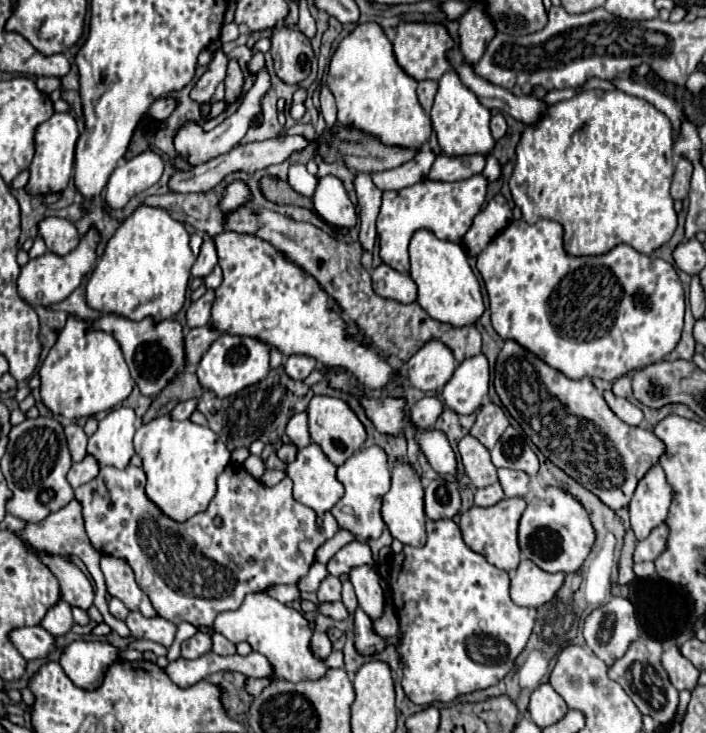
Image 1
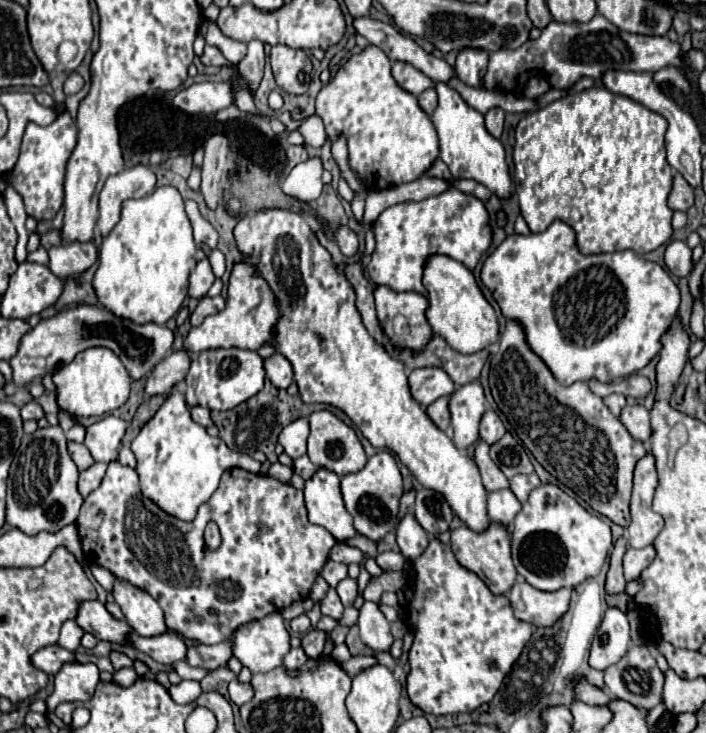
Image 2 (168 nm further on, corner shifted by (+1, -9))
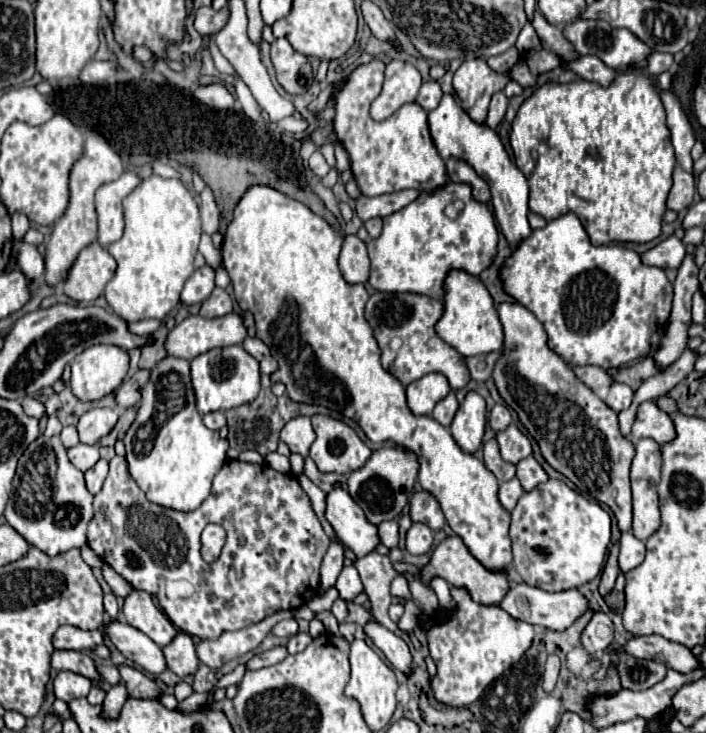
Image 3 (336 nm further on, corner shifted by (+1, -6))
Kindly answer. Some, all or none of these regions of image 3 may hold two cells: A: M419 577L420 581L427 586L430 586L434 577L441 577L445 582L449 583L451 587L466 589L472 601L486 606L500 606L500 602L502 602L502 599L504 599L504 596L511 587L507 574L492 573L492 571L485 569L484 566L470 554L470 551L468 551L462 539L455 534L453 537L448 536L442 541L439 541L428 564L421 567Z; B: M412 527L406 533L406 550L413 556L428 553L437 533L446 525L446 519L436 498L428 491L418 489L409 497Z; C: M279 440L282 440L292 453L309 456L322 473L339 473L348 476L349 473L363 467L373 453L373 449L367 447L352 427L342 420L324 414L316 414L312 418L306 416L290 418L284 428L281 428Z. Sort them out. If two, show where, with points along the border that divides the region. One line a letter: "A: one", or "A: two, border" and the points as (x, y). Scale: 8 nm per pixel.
A: one
B: two, border (413, 523), (423, 522), (436, 533)
C: two, border (311, 418), (311, 429), (315, 436), (308, 449), (309, 455)

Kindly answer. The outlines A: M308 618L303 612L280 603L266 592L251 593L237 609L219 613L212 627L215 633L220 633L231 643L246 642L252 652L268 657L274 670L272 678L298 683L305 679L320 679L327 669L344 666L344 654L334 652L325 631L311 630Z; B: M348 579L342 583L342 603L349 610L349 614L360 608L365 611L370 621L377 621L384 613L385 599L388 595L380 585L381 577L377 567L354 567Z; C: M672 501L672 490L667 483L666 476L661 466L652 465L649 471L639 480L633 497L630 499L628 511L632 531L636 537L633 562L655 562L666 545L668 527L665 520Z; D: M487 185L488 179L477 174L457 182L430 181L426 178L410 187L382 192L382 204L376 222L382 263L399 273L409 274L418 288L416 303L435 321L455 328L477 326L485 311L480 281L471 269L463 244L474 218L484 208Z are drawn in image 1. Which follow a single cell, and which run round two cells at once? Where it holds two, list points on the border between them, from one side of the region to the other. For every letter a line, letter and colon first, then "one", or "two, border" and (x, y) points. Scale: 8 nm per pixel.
A: two, border (312, 630), (308, 640), (310, 651), (319, 657), (326, 657), (330, 653), (334, 653)
B: two, border (349, 579), (355, 593), (358, 607)
C: two, border (663, 522), (645, 538), (636, 541)
D: two, border (462, 245), (438, 238), (429, 230), (418, 230), (410, 238), (407, 247), (408, 273)

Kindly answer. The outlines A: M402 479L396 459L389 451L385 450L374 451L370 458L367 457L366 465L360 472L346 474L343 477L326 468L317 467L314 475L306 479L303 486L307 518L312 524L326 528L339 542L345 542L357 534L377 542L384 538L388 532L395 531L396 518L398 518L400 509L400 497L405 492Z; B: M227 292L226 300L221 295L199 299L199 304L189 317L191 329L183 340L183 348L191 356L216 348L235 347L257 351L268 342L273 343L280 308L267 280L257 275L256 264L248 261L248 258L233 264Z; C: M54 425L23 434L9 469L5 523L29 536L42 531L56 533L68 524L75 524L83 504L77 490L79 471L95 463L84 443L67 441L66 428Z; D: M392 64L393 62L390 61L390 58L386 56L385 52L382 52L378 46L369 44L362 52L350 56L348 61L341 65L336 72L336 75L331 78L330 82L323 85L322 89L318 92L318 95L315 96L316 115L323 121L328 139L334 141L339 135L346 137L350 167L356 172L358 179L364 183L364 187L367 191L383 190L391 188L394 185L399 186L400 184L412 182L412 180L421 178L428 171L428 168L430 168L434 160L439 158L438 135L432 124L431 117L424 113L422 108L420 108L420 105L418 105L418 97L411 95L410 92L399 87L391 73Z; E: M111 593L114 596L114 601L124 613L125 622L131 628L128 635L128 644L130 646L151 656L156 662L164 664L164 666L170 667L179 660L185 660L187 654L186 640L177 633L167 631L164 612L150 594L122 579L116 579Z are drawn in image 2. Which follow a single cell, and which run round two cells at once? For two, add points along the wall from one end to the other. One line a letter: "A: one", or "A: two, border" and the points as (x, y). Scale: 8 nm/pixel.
A: two, border (341, 477), (340, 493), (344, 507), (350, 514), (353, 527), (357, 533)
B: two, border (225, 300), (222, 309), (212, 315), (208, 315), (197, 326), (191, 328)
C: two, border (67, 441), (67, 451), (78, 471)
D: one
E: two, border (131, 630), (144, 636), (167, 631)

